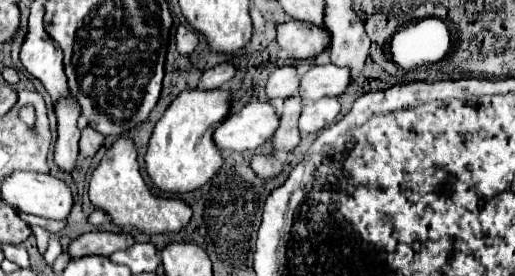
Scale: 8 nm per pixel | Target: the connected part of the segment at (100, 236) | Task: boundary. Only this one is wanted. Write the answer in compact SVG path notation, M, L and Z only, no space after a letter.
M91 231L71 241L69 253L71 257L83 257L83 255L110 256L120 248L128 249L134 244L131 235L125 233L111 233L111 231Z

